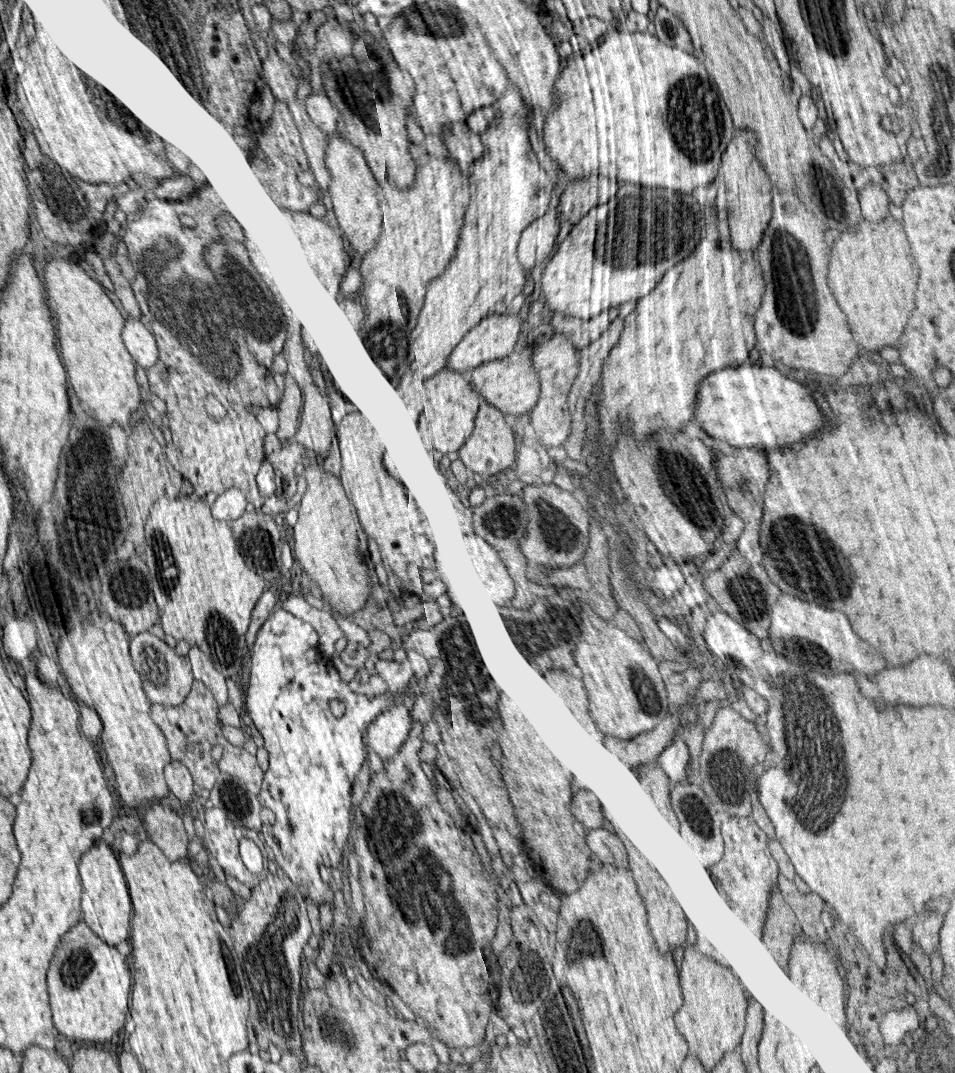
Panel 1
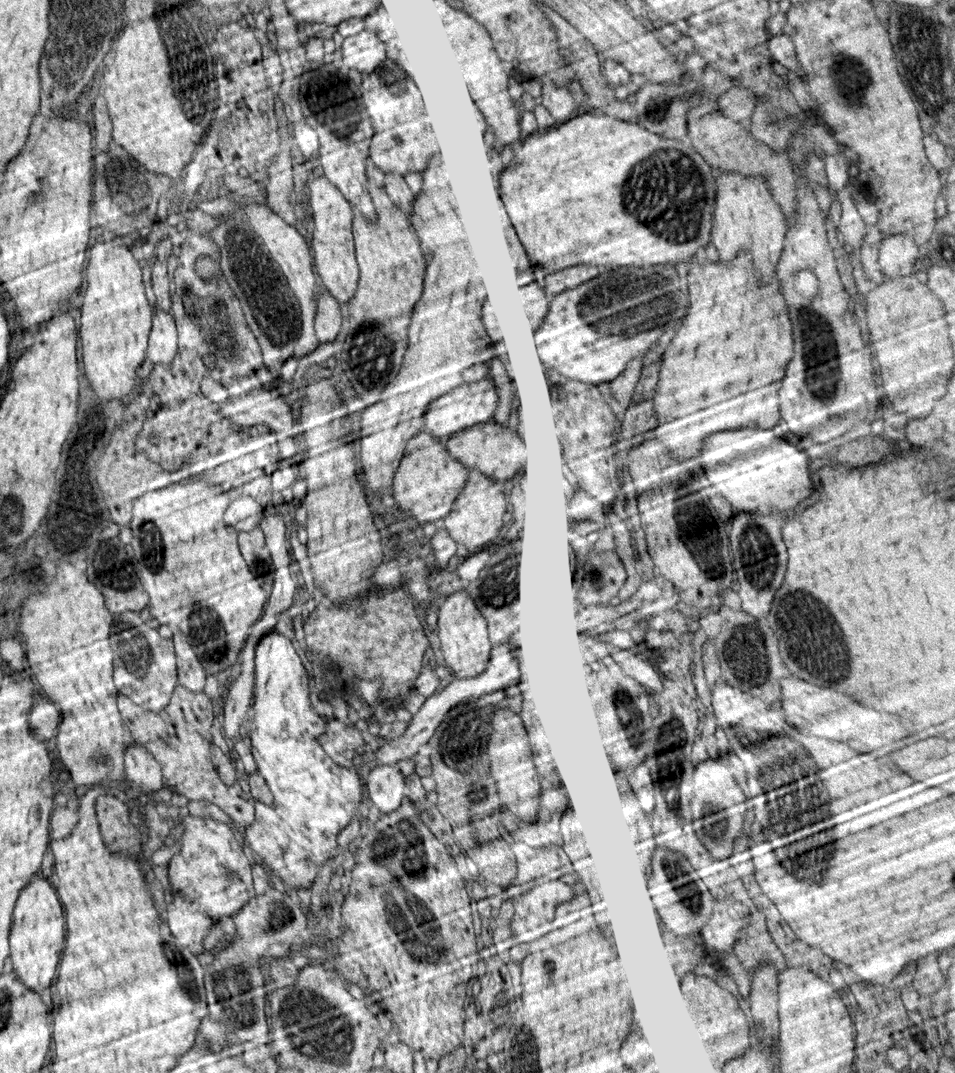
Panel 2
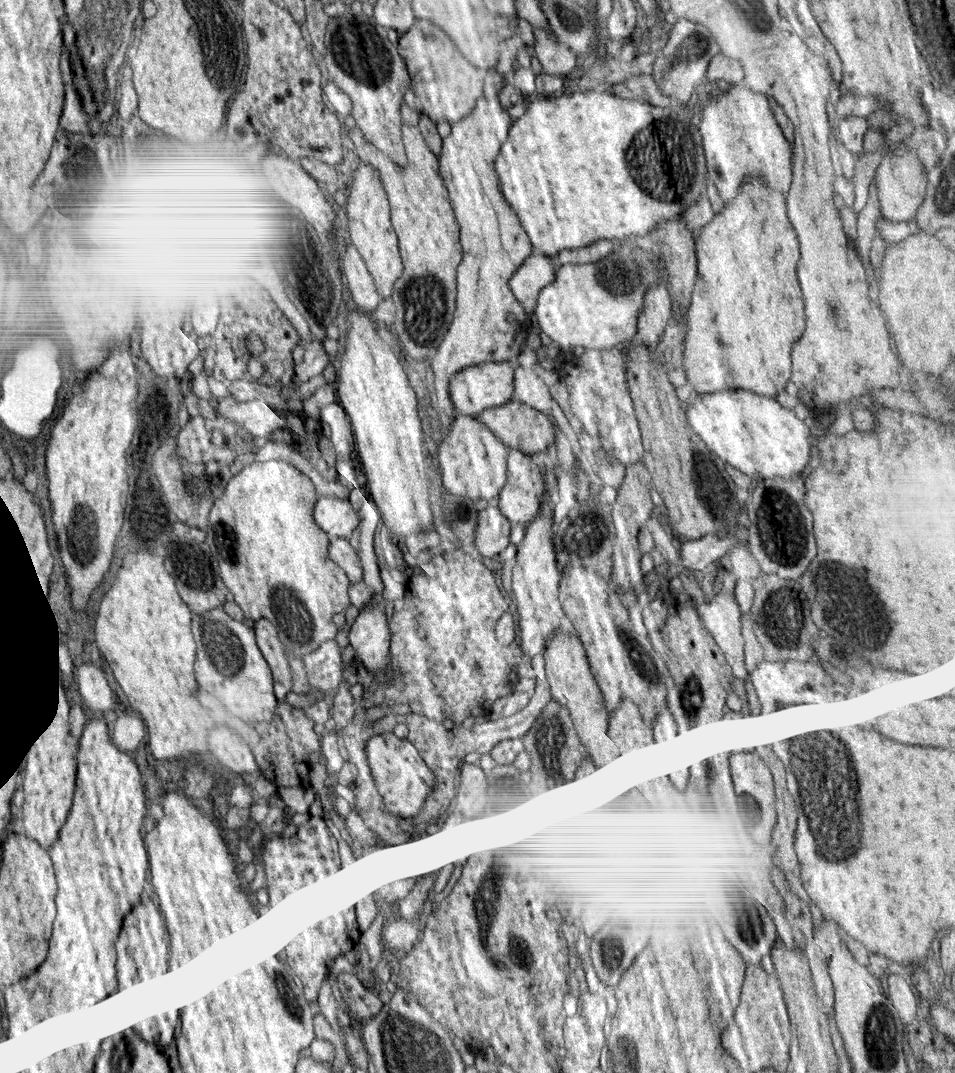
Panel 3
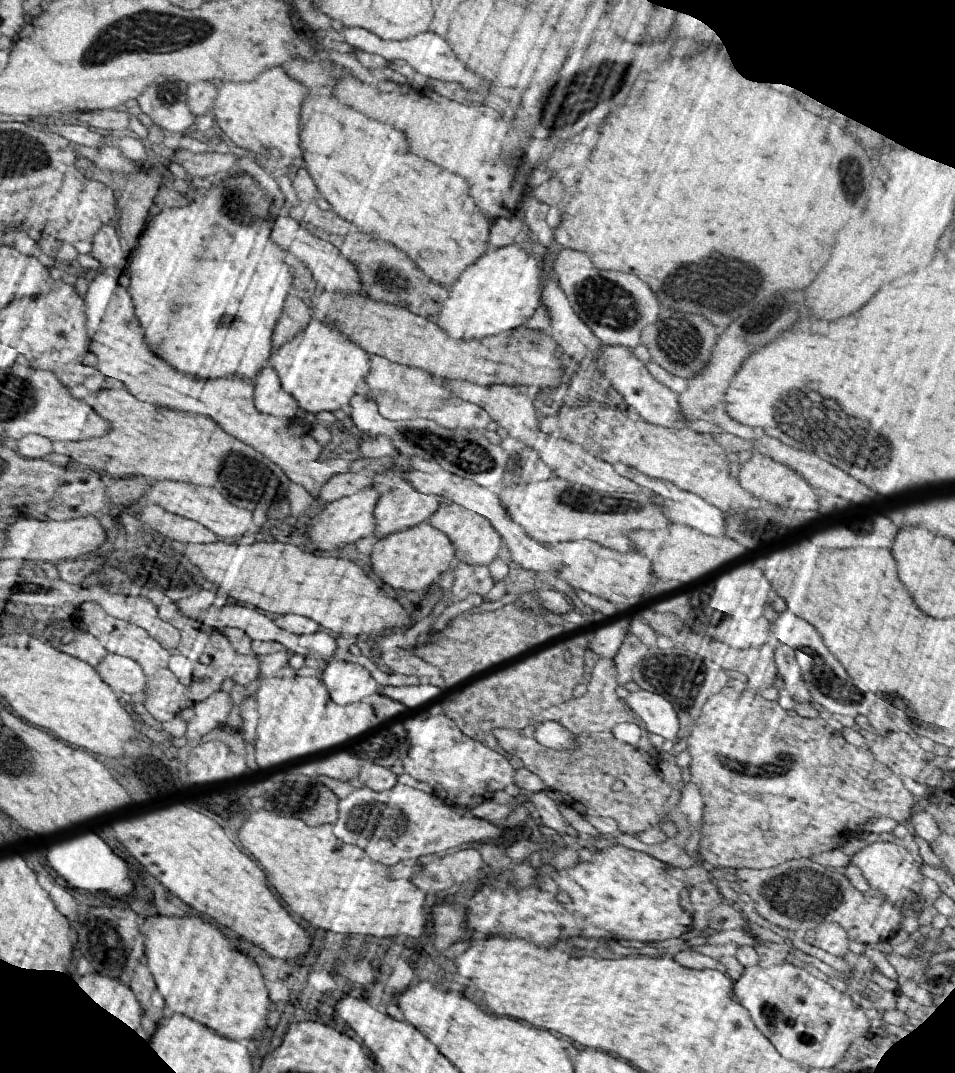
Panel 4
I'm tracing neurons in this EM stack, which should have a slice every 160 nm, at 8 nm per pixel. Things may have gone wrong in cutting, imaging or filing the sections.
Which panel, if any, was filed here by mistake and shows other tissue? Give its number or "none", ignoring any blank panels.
none

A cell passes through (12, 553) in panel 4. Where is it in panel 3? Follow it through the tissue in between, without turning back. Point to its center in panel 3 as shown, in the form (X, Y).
(286, 177)

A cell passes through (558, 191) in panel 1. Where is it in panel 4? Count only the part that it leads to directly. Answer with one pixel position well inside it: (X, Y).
(270, 397)

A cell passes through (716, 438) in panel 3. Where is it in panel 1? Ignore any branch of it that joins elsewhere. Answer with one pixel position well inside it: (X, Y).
(756, 408)

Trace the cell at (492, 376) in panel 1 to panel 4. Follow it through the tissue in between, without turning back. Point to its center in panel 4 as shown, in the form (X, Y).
(403, 507)

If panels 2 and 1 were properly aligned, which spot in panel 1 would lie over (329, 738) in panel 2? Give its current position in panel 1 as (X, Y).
(330, 695)

